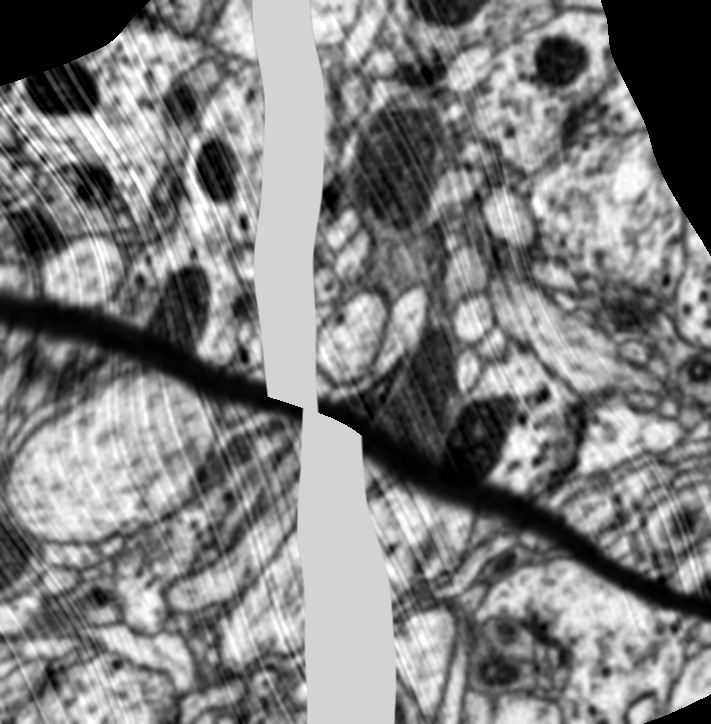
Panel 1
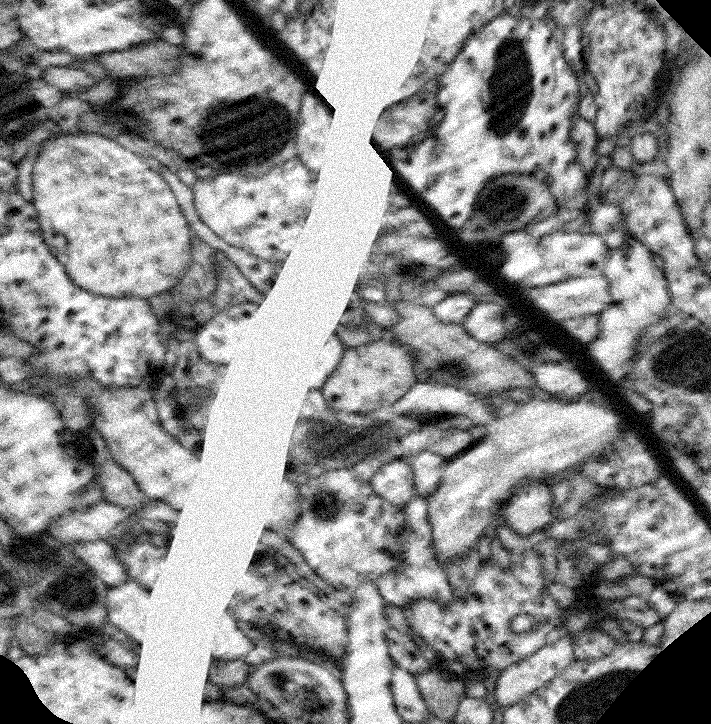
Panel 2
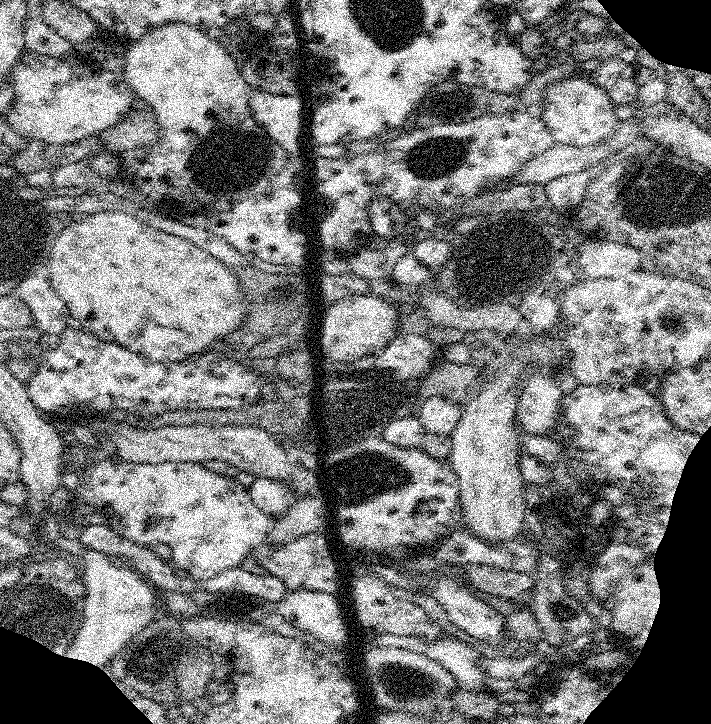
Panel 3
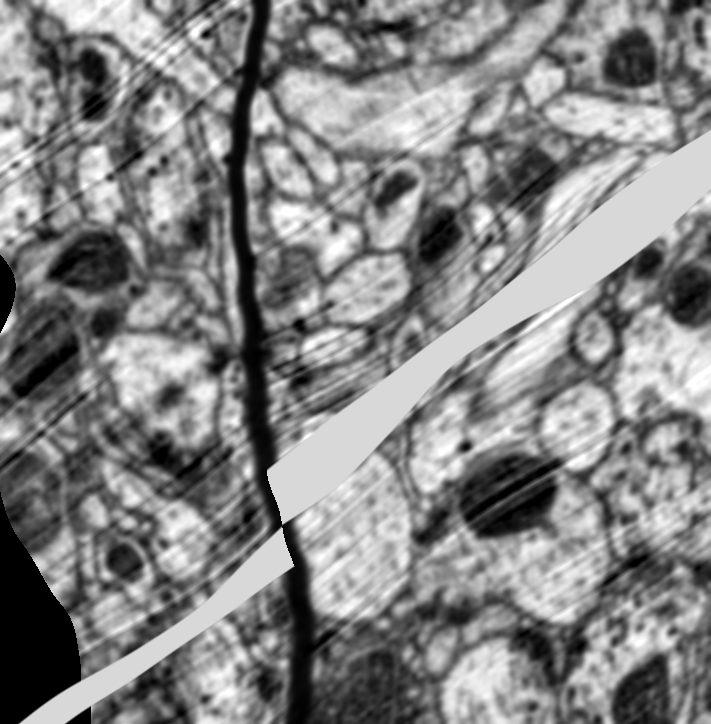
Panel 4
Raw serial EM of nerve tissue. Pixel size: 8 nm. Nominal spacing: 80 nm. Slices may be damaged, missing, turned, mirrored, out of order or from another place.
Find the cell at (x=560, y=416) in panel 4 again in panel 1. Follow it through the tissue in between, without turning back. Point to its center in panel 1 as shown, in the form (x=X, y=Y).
(x=93, y=268)

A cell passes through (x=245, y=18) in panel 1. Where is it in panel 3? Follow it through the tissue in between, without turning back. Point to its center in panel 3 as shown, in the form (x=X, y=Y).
(x=578, y=113)

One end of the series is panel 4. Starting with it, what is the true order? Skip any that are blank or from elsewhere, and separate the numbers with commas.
4, 2, 3, 1

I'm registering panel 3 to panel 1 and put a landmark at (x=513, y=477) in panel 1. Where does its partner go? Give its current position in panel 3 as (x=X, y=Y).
(x=354, y=523)

